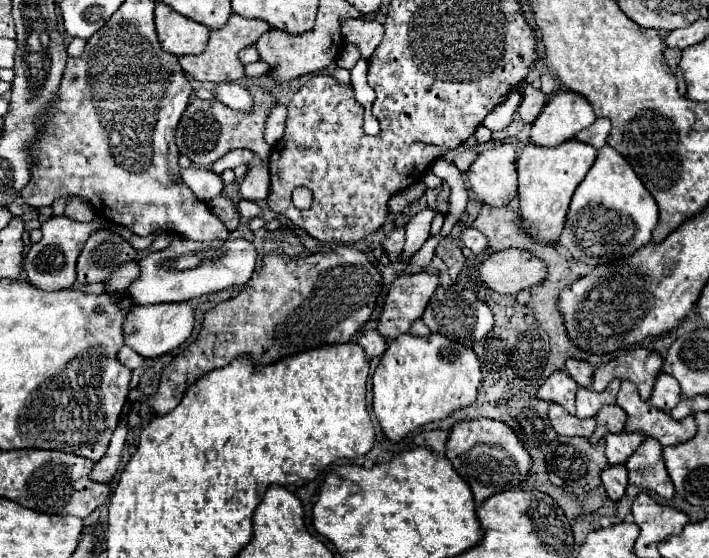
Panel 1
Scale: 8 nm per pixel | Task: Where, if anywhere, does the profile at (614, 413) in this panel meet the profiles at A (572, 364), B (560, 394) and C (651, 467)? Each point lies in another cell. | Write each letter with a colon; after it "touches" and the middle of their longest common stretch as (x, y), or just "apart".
A: apart
B: apart
C: apart

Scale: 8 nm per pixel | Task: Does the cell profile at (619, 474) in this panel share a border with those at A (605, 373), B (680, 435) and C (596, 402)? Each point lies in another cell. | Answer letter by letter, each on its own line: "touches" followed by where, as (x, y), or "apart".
A: apart
B: apart
C: apart

